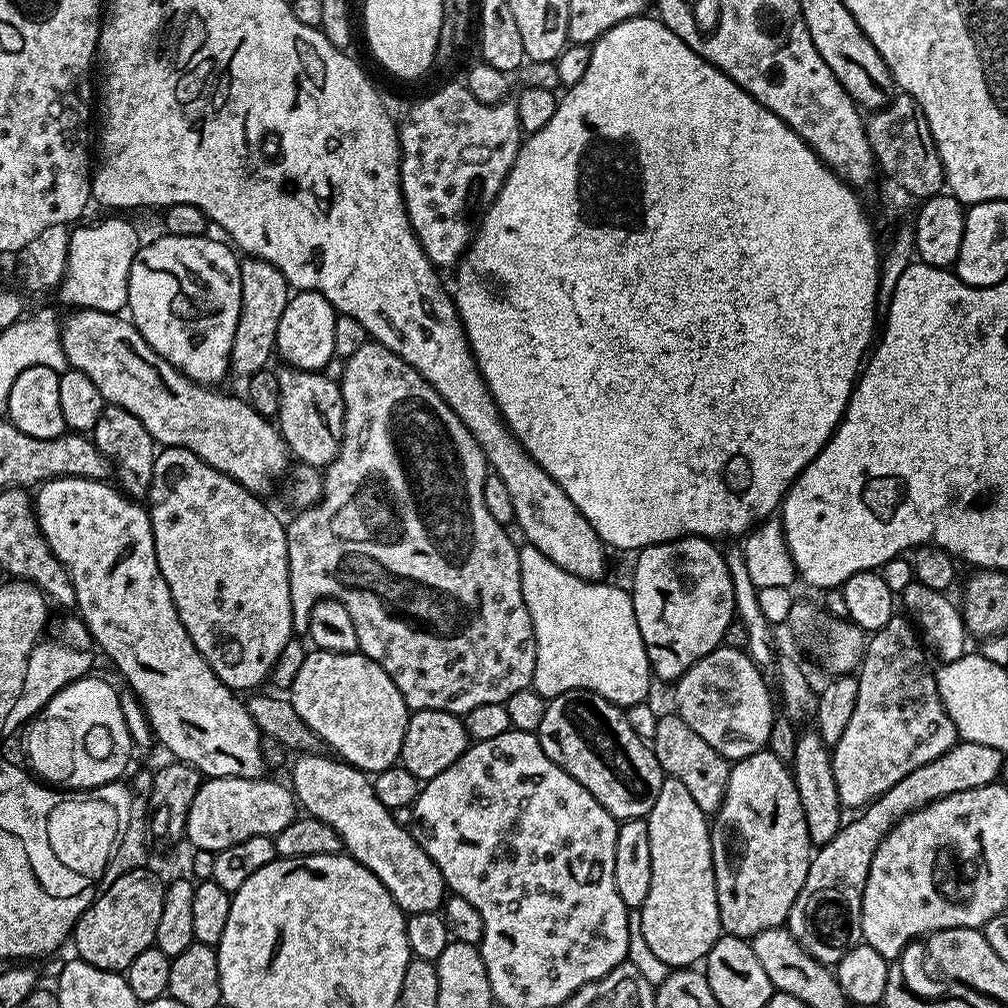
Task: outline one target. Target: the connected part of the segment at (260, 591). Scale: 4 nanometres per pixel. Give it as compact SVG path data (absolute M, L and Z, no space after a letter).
M165 447L163 450L157 451L156 461L154 462L154 470L152 471L152 485L148 487L148 494L146 497L147 503L150 505L150 515L152 518L152 533L154 534L154 550L156 551L156 557L158 558L158 570L162 574L162 578L166 578L166 586L170 586L170 594L172 595L172 601L174 606L178 610L178 618L182 622L182 626L186 626L186 634L194 642L194 646L202 654L202 658L208 663L214 670L214 674L218 674L218 678L224 683L227 688L233 690L241 690L240 688L252 688L248 690L256 690L261 687L260 684L269 679L272 674L272 668L278 662L278 658L282 654L282 650L286 646L286 642L293 639L294 633L292 631L292 615L290 614L290 566L288 565L288 534L285 525L280 524L280 520L263 504L261 497L255 492L246 490L237 480L230 479L226 474L222 474L218 470L214 470L214 466L210 466L206 462L202 462L202 458L198 458L198 454L194 454L190 450L185 448L169 448Z

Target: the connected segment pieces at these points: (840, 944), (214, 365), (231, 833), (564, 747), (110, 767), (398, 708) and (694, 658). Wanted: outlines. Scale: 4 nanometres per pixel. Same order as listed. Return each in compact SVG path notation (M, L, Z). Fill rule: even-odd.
M960 740L953 748L946 750L946 754L928 760L926 766L918 766L918 770L910 770L902 782L890 786L890 790L867 805L857 815L861 815L857 820L849 824L847 821L830 842L819 845L808 867L806 882L802 882L802 890L786 921L788 933L799 942L802 950L806 950L806 954L810 954L818 963L834 966L851 948L861 943L860 919L866 878L870 874L870 862L874 862L874 854L888 837L889 830L905 816L925 808L934 800L997 783L1005 759L1005 753L994 746Z
M161 234L157 240L152 240L149 244L147 241L141 246L130 266L126 312L142 338L146 338L146 342L150 342L152 349L162 354L162 358L166 358L170 366L174 366L182 375L188 376L197 384L216 386L230 372L234 330L238 326L242 302L242 278L237 253L223 239L211 240L210 237L208 234Z
M257 778L247 781L248 812L236 812L237 785L231 779L205 779L198 794L194 794L194 802L190 802L190 814L184 827L186 840L193 844L192 848L218 853L226 850L226 846L246 842L246 838L255 836L275 838L279 832L286 830L286 826L290 826L290 822L298 815L297 801L287 783L279 784L276 780L268 779Z
M570 690L547 701L538 731L548 757L620 822L647 817L666 779L649 741L630 728L625 713L598 694Z
M89 674L76 680L72 680L66 687L60 688L59 691L57 691L55 695L47 701L43 708L40 709L36 716L32 718L26 731L28 731L26 736L26 752L28 754L28 760L33 768L31 768L31 771L37 777L42 776L40 778L43 781L60 788L67 788L66 786L68 786L72 788L71 790L91 790L96 787L111 785L112 783L119 781L116 779L125 772L126 768L130 764L132 752L134 753L132 735L129 732L129 727L126 726L125 715L122 714L119 691L104 679L96 677L96 674Z
M309 651L302 662L302 670L298 670L298 678L294 678L292 683L290 699L294 710L298 710L298 718L302 718L302 722L306 722L306 726L310 726L310 730L314 730L329 749L333 748L331 751L344 763L365 774L375 774L399 761L410 715L408 703L386 670L359 651Z
M680 536L676 540L670 542L662 542L655 544L649 548L639 549L636 560L636 569L632 572L632 588L630 587L630 595L632 597L632 605L634 606L634 618L638 618L638 630L642 634L642 642L646 646L646 654L648 655L648 664L652 668L652 675L657 681L669 680L675 682L680 676L686 674L692 666L700 659L706 658L708 654L719 648L724 643L724 635L727 627L733 622L736 616L734 586L731 584L731 576L727 570L727 564L724 561L721 549L716 549L711 539L702 536Z

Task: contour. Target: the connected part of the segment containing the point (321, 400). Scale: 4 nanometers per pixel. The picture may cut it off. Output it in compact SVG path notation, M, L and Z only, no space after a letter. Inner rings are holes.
M281 367L276 372L279 387L278 427L288 443L288 451L299 463L321 470L340 452L344 437L344 399L339 383L323 371L304 372L300 368Z

